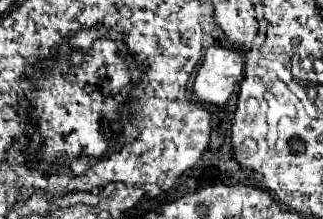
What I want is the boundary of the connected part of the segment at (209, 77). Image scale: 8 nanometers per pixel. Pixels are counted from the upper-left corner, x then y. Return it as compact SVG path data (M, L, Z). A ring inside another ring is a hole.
M212 45L208 47L202 65L198 67L192 93L198 101L214 107L224 107L236 85L242 81L244 59L240 53Z

